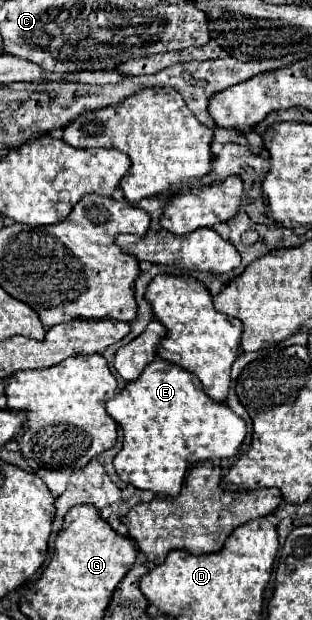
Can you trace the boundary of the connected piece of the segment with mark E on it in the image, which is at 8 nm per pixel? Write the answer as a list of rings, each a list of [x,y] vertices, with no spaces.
[[[160,357],[150,363],[136,381],[126,383],[126,387],[108,401],[108,415],[122,427],[124,443],[114,457],[114,469],[124,483],[134,485],[136,489],[150,489],[168,497],[176,497],[182,489],[184,473],[192,463],[214,461],[234,457],[246,437],[246,423],[224,403],[212,401],[204,391],[196,375],[190,371],[168,363]]]

